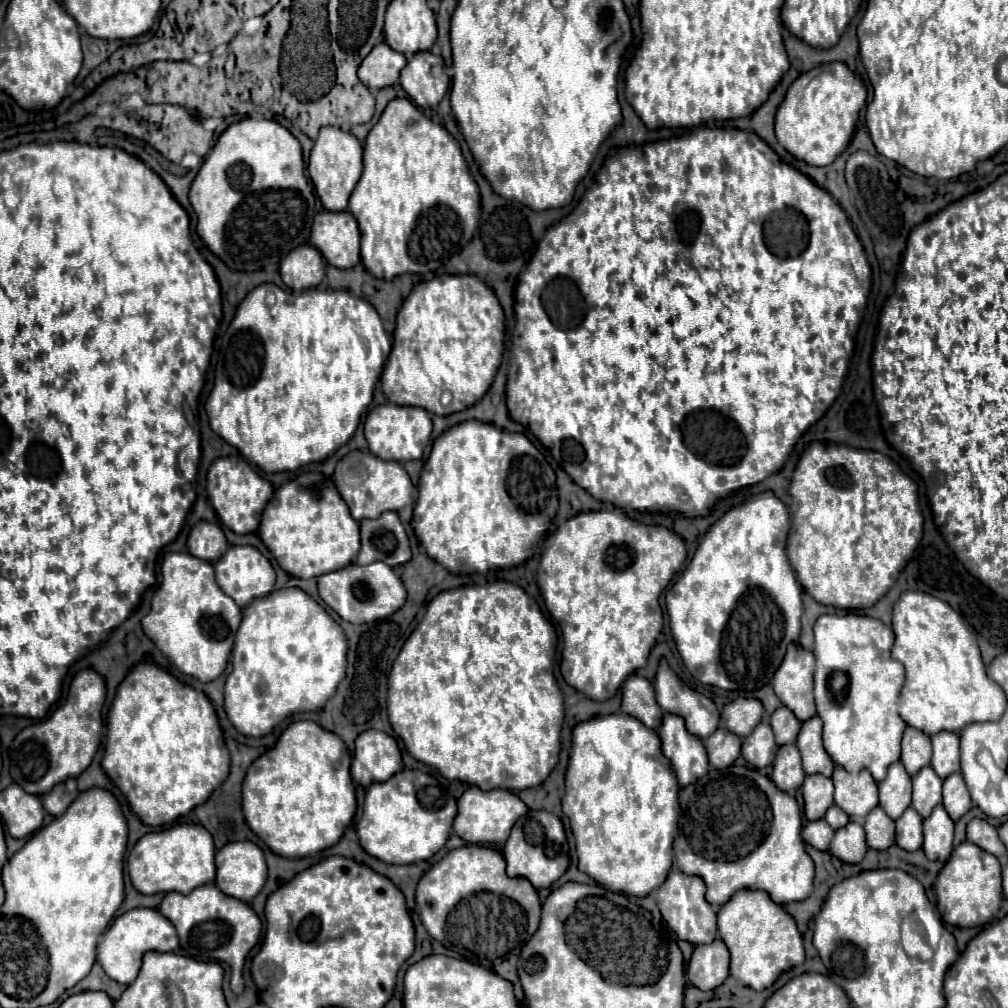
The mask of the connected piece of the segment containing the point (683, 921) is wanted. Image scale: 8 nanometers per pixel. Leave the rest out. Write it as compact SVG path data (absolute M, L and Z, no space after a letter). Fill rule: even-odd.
M672 870L666 878L666 882L658 888L658 908L668 922L668 926L676 932L680 940L688 940L694 946L706 944L716 938L716 912L704 898L706 884L700 876L688 876L680 870Z

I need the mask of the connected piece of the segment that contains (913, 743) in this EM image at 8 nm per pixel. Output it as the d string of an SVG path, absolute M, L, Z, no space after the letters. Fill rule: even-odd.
M906 726L904 736L902 736L902 764L906 766L908 774L914 776L922 766L930 764L932 756L932 746L930 746L930 736L922 734L922 730Z

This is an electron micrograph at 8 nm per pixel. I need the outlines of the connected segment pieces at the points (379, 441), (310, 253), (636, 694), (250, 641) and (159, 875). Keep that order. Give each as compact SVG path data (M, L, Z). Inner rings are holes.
M382 404L372 408L364 420L364 436L366 436L368 448L374 456L382 460L406 462L406 460L420 458L430 440L430 432L432 432L432 420L428 412L416 406Z
M302 244L302 246L298 246L298 250L292 250L282 260L280 274L282 274L284 284L290 290L302 292L302 290L314 288L322 282L324 268L326 268L326 262L324 262L322 254L314 246Z
M638 674L628 676L622 686L622 710L648 728L658 728L662 722L662 708L654 698L654 686Z
M280 588L270 592L266 598L256 598L254 602L250 602L244 608L244 618L242 624L236 632L236 642L232 648L232 672L226 678L226 686L224 686L224 706L226 706L226 714L230 718L230 722L236 726L236 730L240 730L246 736L264 736L270 734L274 730L274 726L278 726L288 714L294 712L304 712L304 710L318 710L324 706L324 702L334 694L338 682L346 676L346 638L342 634L342 628L332 620L332 616L316 602L312 600L304 590L300 588Z
M176 824L160 832L144 834L128 856L128 872L134 888L142 894L182 892L208 884L216 876L214 840L202 824Z

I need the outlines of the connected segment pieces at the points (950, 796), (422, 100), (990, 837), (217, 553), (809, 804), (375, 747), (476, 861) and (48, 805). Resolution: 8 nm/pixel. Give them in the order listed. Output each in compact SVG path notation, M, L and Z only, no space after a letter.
M954 772L944 780L944 808L952 820L960 820L972 808L972 798L960 772Z
M428 50L416 52L400 72L400 84L416 106L438 106L450 84L442 56L436 56Z
M974 818L968 828L966 828L966 838L970 842L974 842L976 846L980 846L982 850L994 854L994 856L1004 856L1006 854L1006 848L1002 844L1002 840L998 838L998 832L992 824L988 824L986 820L980 820L980 818Z
M200 520L188 534L188 552L196 558L216 562L228 550L228 540L222 528L214 522Z
M808 774L802 784L804 796L804 812L808 820L818 820L826 814L826 810L834 804L832 802L834 784L824 774Z
M366 730L356 738L356 752L352 760L352 778L370 786L370 782L384 782L402 770L402 756L398 742L380 730Z
M468 844L462 848L454 848L450 850L436 866L432 866L418 882L416 888L416 906L422 918L424 928L428 930L428 934L450 946L448 936L446 936L446 916L450 914L450 910L462 900L466 898L466 894L474 894L474 892L494 892L494 894L504 894L512 900L516 900L524 910L526 916L532 918L532 934L538 928L540 922L540 898L536 888L526 880L526 878L510 878L506 874L506 860L500 852L496 852L494 848L488 846L478 846L478 844Z
M68 778L66 782L56 784L48 794L44 794L42 796L42 804L44 804L44 808L46 808L48 814L60 816L70 806L70 802L74 802L76 796L78 796L76 780Z

